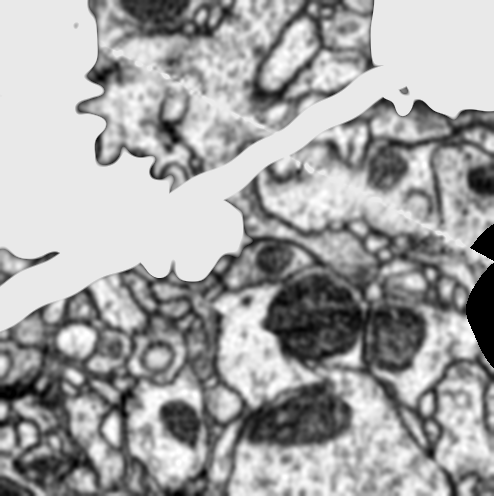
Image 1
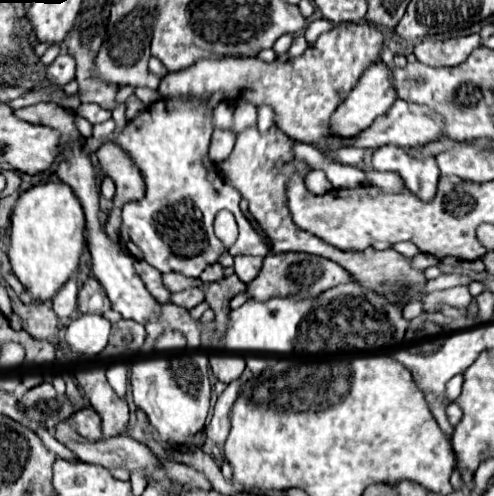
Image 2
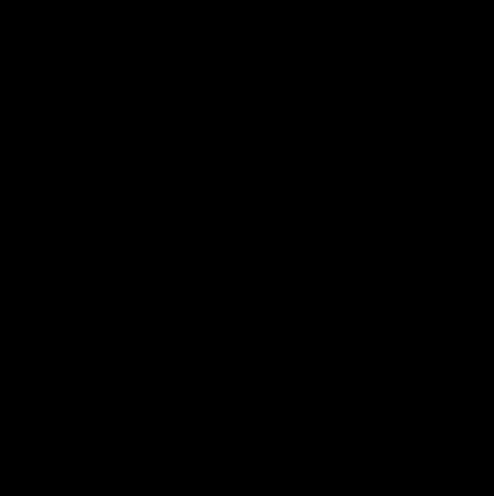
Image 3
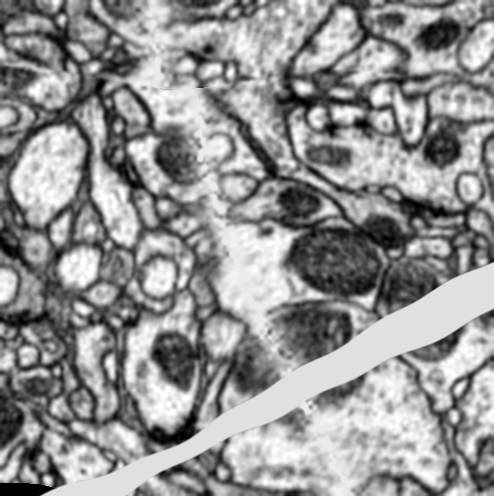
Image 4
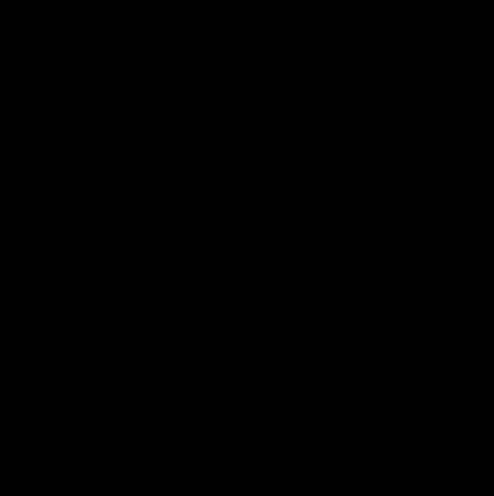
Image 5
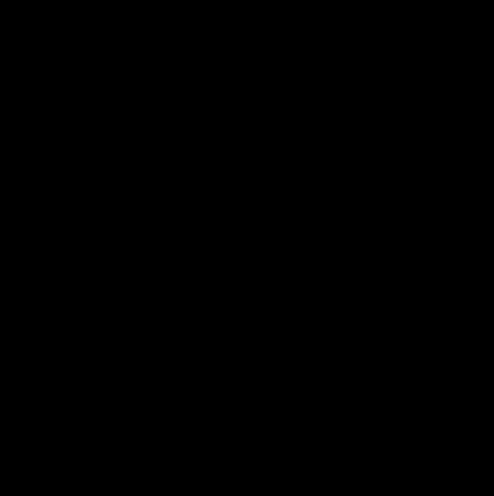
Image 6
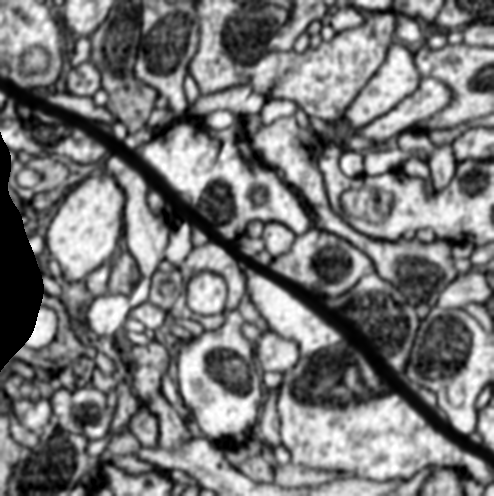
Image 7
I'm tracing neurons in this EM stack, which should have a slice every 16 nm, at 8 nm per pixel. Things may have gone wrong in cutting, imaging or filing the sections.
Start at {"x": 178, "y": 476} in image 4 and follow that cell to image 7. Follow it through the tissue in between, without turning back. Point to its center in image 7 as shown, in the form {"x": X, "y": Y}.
{"x": 257, "y": 469}

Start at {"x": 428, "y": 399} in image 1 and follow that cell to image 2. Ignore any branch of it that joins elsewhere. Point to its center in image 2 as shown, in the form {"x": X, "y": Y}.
{"x": 455, "y": 386}

